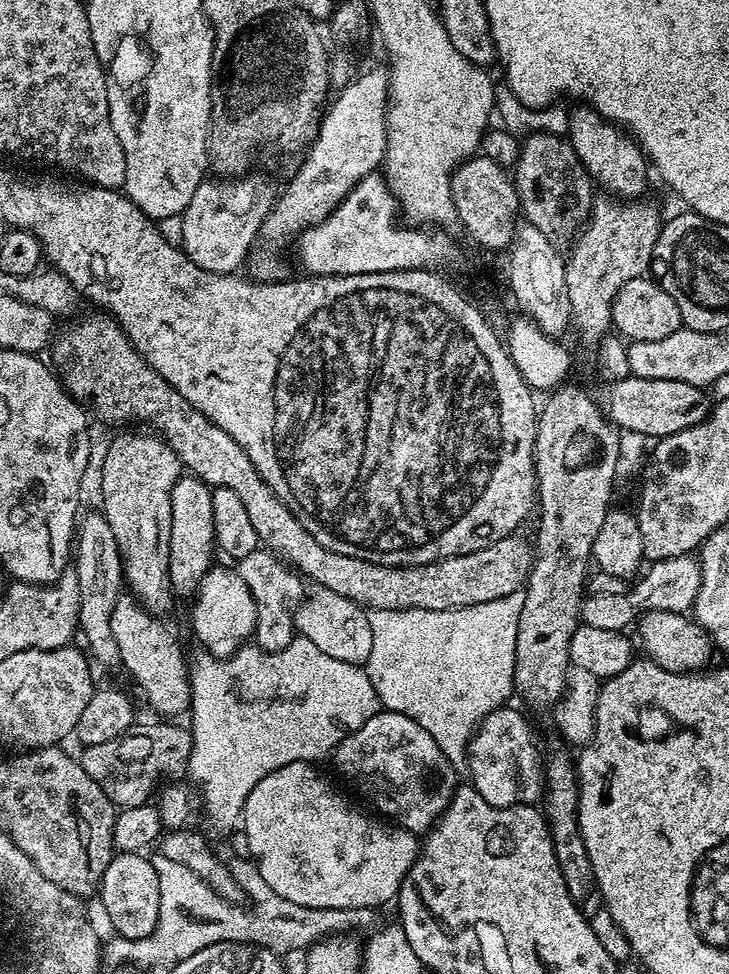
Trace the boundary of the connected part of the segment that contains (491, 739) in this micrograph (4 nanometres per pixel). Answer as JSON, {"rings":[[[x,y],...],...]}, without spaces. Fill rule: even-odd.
{"rings":[[[503,706],[498,709],[493,710],[492,713],[488,713],[484,716],[479,727],[475,732],[472,733],[472,738],[467,746],[467,765],[466,772],[472,775],[472,780],[470,780],[471,787],[478,790],[478,794],[482,794],[482,798],[486,798],[486,802],[490,802],[490,806],[495,808],[509,808],[515,804],[530,804],[535,805],[537,801],[541,799],[544,777],[542,775],[542,756],[540,760],[540,748],[536,745],[536,736],[532,733],[532,728],[528,725],[528,720],[519,712],[516,708],[510,708],[511,706]]]}

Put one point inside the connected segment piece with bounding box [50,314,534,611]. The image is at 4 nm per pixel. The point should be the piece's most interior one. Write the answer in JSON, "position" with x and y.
{"position":[96,362]}

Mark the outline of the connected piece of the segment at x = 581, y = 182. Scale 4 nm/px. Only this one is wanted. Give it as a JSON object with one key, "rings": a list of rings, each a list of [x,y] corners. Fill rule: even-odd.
{"rings":[[[536,132],[533,136],[523,137],[520,157],[514,167],[514,183],[524,194],[536,188],[532,192],[532,201],[526,204],[526,220],[538,226],[538,230],[542,230],[542,234],[553,242],[571,241],[592,210],[593,178],[563,135],[550,136],[546,132]]]}

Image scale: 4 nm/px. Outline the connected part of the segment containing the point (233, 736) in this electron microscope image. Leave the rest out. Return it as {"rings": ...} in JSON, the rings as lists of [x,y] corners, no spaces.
{"rings":[[[297,635],[277,652],[245,646],[233,656],[217,659],[213,668],[207,664],[207,659],[204,660],[192,660],[190,664],[193,748],[186,772],[188,776],[192,775],[191,783],[198,789],[199,799],[200,796],[204,799],[209,822],[220,832],[228,832],[235,824],[237,827],[241,823],[250,790],[254,790],[266,774],[290,762],[316,762],[319,756],[327,757],[342,738],[366,726],[366,722],[370,722],[370,718],[374,718],[382,708],[361,665],[338,662],[338,658],[322,654],[314,642],[302,635]]]}

